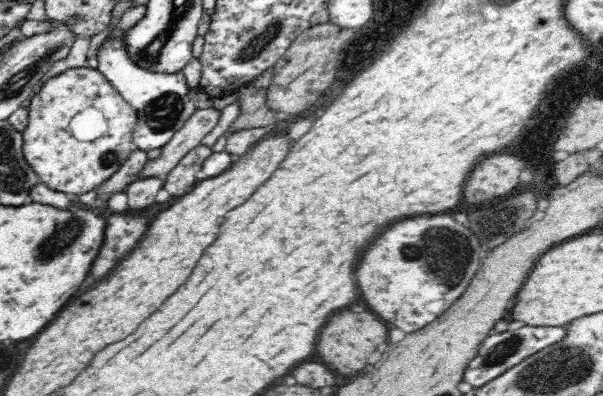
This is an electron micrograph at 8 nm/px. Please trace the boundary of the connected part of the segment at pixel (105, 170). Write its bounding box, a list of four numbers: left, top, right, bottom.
[23,65,137,195]

